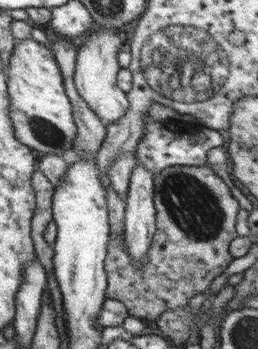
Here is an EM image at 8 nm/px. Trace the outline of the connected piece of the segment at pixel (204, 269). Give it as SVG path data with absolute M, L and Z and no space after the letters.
M203 165L167 167L154 175L153 184L157 231L151 249L147 251L147 261L141 265L143 269L139 271L133 265L124 237L115 235L109 237L104 261L107 274L105 299L123 302L130 321L141 323L157 320L169 309L185 308L191 297L206 291L209 283L235 261L229 247L238 236L235 223L239 202L231 194L233 189L211 169Z

